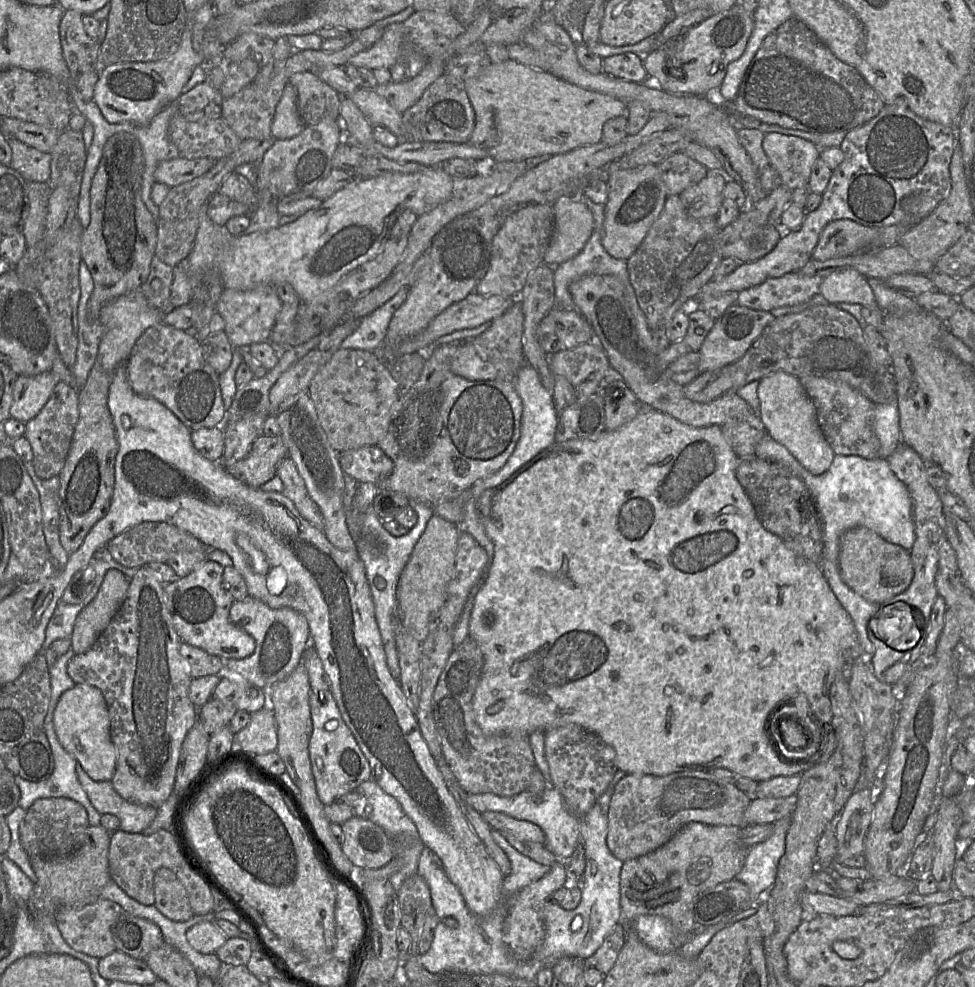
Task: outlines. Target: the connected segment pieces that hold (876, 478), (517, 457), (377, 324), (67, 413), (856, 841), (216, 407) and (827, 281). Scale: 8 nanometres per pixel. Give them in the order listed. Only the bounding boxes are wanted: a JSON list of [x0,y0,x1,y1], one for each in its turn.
[[755,434,915,657],[467,364,557,500],[341,287,409,351],[25,382,79,479],[835,787,874,862],[126,323,226,431],[820,269,878,306]]

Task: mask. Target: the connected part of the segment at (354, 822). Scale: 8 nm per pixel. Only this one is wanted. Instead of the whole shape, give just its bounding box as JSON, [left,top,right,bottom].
[341,816,395,869]

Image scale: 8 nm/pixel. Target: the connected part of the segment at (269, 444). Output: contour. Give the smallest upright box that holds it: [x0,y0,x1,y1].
[224,436,287,488]

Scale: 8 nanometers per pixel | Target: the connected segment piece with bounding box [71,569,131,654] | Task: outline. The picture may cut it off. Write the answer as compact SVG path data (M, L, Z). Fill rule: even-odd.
M116 569L109 570L96 597L79 613L71 636L75 654L88 651L120 610L130 580Z

